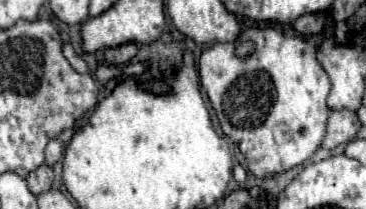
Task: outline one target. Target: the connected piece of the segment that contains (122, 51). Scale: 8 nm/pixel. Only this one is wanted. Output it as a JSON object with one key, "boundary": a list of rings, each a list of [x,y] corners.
{"boundary":[[[125,43],[113,49],[105,49],[105,61],[111,65],[125,65],[137,55],[137,45],[135,43]]]}

